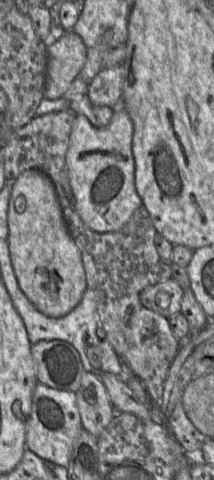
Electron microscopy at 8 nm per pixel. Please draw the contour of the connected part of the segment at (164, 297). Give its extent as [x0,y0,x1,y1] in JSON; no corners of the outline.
[140,278,183,318]

